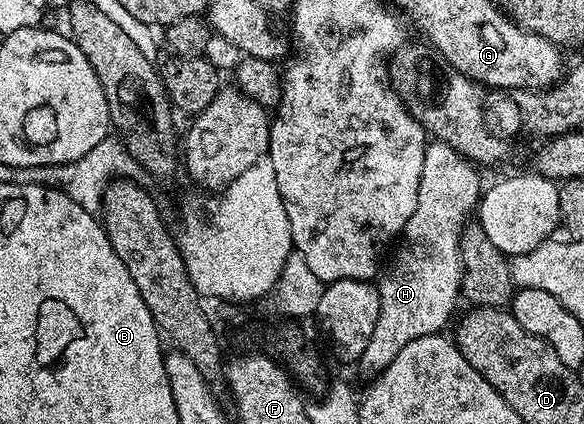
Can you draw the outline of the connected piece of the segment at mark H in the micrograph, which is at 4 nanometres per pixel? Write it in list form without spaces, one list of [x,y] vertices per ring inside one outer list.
[[[432,140],[428,144],[425,163],[421,167],[421,187],[417,187],[417,207],[413,207],[413,215],[409,215],[409,223],[401,234],[403,246],[400,247],[395,262],[388,267],[387,274],[385,269],[377,281],[380,291],[380,315],[361,358],[361,366],[363,365],[364,371],[371,373],[370,375],[377,375],[385,367],[389,367],[389,363],[397,359],[397,351],[413,343],[413,339],[421,339],[434,333],[442,334],[446,330],[443,328],[446,327],[447,320],[448,325],[452,320],[451,312],[454,311],[455,304],[461,301],[463,288],[463,264],[459,250],[461,235],[470,218],[467,216],[476,212],[481,196],[478,172],[480,173],[480,170],[472,162],[446,141]]]

